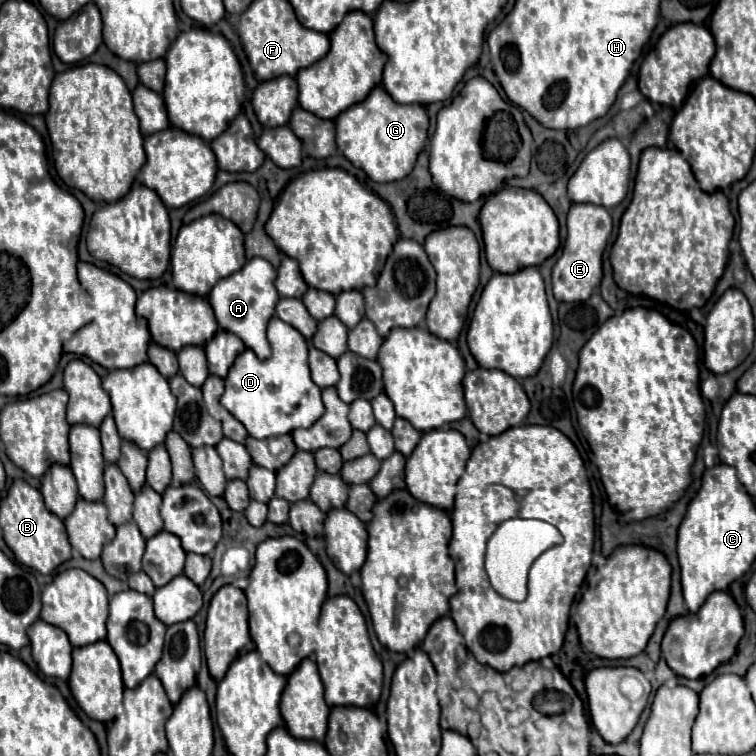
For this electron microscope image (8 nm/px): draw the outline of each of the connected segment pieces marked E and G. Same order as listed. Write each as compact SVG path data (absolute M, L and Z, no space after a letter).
M573 204L567 214L567 240L563 252L553 266L553 294L561 302L585 302L593 290L599 286L603 270L601 258L611 236L613 222L605 206L593 204Z
M375 86L363 102L349 106L337 116L335 130L337 148L347 160L351 160L351 164L363 168L375 182L393 182L405 178L413 170L417 154L423 150L427 140L429 118L423 106L397 104L383 86Z

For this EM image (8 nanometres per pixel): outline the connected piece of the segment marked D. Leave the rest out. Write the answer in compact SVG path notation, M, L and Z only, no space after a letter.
M273 316L269 320L267 338L273 348L273 356L267 362L261 362L253 350L245 350L233 370L225 378L225 392L221 404L245 426L249 436L257 440L277 438L293 432L295 428L309 428L315 420L321 418L325 406L321 402L321 388L311 380L307 354L309 346L303 334L281 318Z

